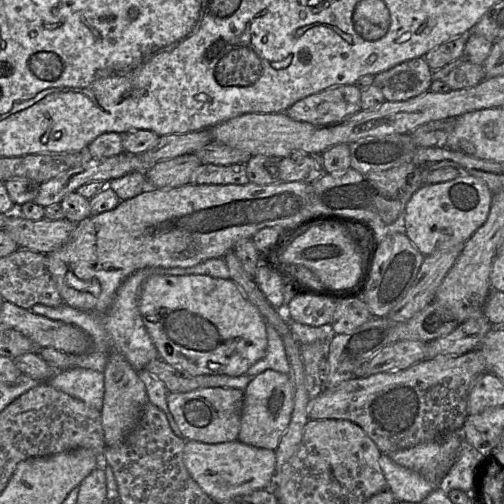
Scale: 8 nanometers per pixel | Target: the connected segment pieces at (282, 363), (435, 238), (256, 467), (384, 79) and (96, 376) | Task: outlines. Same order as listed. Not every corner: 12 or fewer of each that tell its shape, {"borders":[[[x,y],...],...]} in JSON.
{"borders":[[[267,325],[265,356],[247,370],[251,378],[265,370],[289,374],[283,340]],[[471,175],[423,185],[404,233],[425,257],[464,245],[492,192]],[[186,441],[191,477],[216,503],[268,488],[274,450]],[[418,57],[374,75],[386,101],[429,90],[432,69]],[[73,367],[48,384],[101,412],[102,372]]]}

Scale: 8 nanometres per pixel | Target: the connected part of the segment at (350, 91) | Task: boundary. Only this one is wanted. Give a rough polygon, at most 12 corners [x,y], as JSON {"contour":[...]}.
{"contour":[[356,85],[297,101],[295,121],[328,125],[360,111]]}

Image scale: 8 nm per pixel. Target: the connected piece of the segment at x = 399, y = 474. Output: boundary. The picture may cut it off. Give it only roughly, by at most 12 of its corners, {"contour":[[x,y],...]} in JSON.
{"contour":[[381,453],[395,501],[421,503],[438,484]]}

